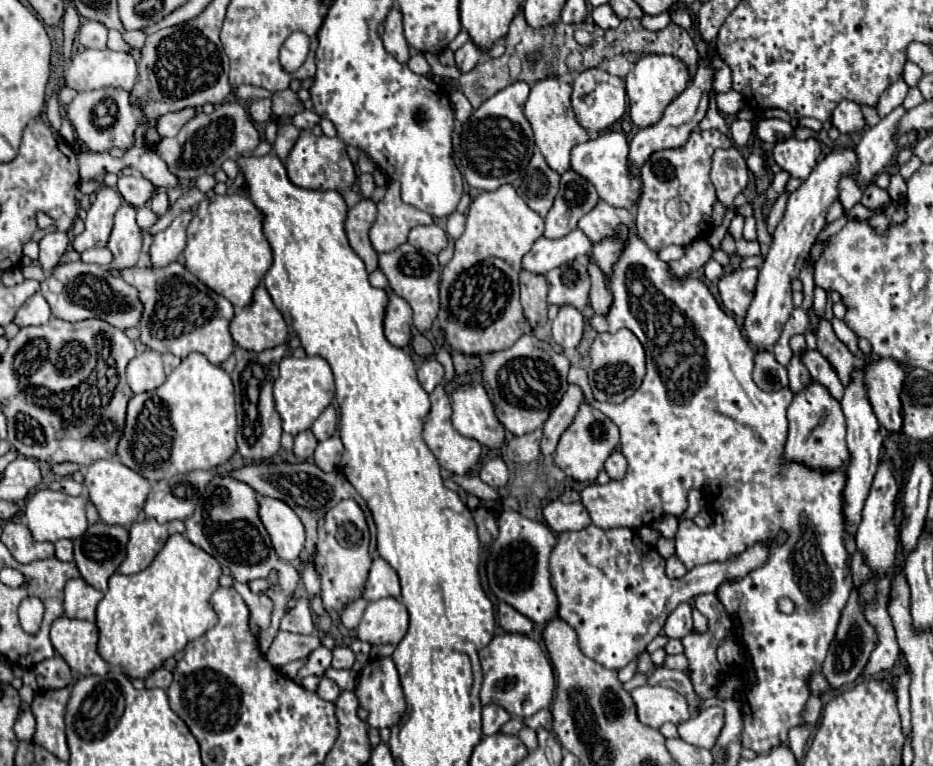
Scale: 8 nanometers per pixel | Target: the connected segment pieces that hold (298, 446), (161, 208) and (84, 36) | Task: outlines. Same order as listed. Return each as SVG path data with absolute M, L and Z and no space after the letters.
M302 431L294 437L294 455L302 461L310 459L314 455L314 447L318 445L318 441L314 439L312 431Z
M158 191L158 193L154 195L154 199L150 201L150 209L152 209L158 217L162 217L162 215L170 209L170 199L168 199L168 193L166 193L166 191Z
M88 21L80 27L78 31L78 39L84 47L92 47L92 49L106 49L106 39L108 39L108 29L98 23L98 21Z

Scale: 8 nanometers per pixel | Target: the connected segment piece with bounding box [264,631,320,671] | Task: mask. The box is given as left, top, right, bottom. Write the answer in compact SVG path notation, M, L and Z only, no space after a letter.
M278 631L278 635L274 637L274 641L264 657L274 669L280 671L290 661L302 659L318 647L320 647L318 635L294 635L294 633Z

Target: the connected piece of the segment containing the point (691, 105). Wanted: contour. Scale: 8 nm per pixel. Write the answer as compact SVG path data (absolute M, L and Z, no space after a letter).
M704 57L698 65L698 71L694 75L694 79L690 81L690 85L686 87L686 91L682 91L664 111L662 119L650 127L640 129L634 139L630 141L630 153L628 153L628 171L634 177L640 177L640 169L642 165L648 161L648 157L656 151L662 149L674 149L674 147L682 147L682 143L686 143L686 139L690 137L690 133L694 131L694 127L704 119L706 109L708 109L708 93L712 91L712 69L708 59Z

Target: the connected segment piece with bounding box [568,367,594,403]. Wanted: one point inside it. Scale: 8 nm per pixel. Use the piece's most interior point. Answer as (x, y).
(577, 376)

